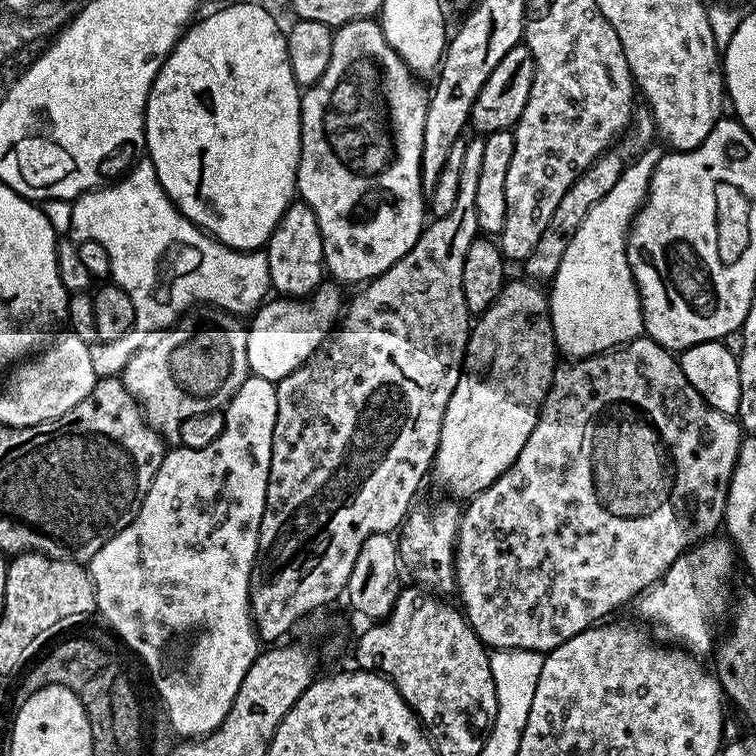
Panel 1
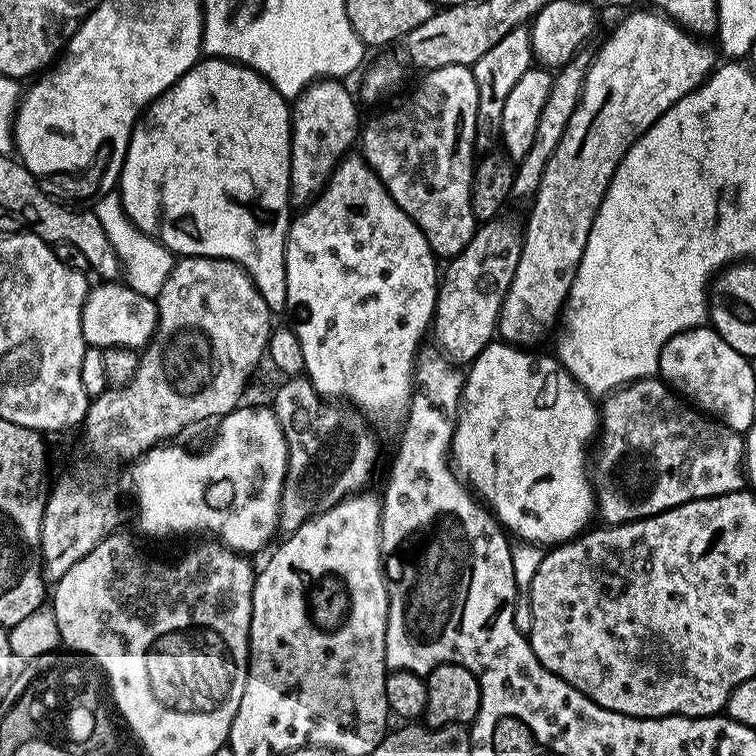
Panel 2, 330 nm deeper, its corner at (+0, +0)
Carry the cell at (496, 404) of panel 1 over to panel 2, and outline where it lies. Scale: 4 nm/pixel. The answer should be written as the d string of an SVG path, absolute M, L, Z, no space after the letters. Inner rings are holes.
M629 11L629 16L609 34L608 41L597 50L596 56L594 52L591 57L578 106L574 114L570 114L565 133L549 158L540 188L531 201L532 213L528 216L528 224L523 225L524 245L518 258L518 270L514 270L514 282L510 282L510 290L500 311L498 336L501 341L517 346L536 346L532 344L538 343L551 330L555 320L557 323L578 274L578 266L586 250L586 238L590 238L590 226L594 226L598 206L602 206L602 198L620 161L632 143L646 134L646 130L650 130L650 126L654 126L654 122L658 122L674 102L696 91L717 67L717 53L714 48L712 53L711 46L703 44L699 35L687 32L663 12L651 11Z

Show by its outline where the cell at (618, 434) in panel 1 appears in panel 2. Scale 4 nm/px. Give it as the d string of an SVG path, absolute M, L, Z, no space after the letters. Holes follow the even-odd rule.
M649 378L646 380L634 380L614 392L609 392L603 397L602 407L598 412L598 445L600 453L595 453L594 463L590 468L592 486L596 494L596 511L599 519L605 525L629 524L635 520L645 520L654 514L662 514L671 508L682 506L691 500L701 500L711 496L721 496L727 492L738 492L745 487L746 469L744 466L744 436L732 428L727 428L715 418L709 418L705 413L697 410L691 403L685 402L677 393L673 392L663 380Z

